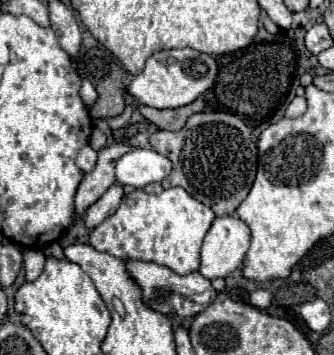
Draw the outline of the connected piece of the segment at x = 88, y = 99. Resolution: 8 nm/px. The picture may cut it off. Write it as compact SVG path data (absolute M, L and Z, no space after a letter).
M83 79L81 81L81 89L79 89L79 95L81 95L81 99L83 99L83 103L91 109L93 105L95 105L95 101L97 101L97 91L95 91L95 87L87 81L87 79Z

